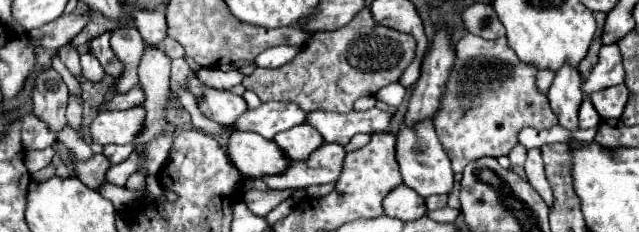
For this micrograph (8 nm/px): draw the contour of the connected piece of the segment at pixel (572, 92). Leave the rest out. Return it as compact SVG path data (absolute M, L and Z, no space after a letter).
M560 67L548 89L552 111L558 115L560 125L566 129L578 129L578 111L582 103L582 75L576 67Z

